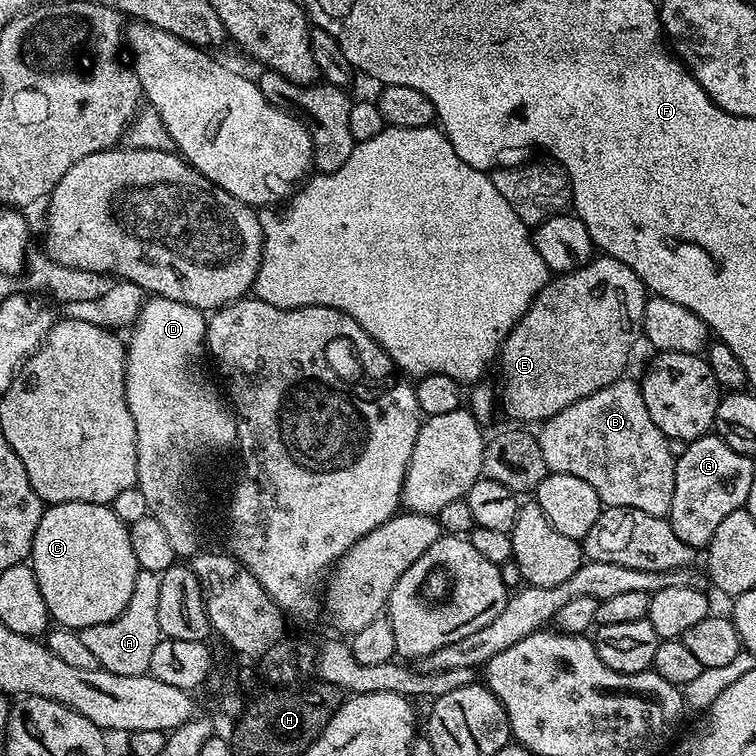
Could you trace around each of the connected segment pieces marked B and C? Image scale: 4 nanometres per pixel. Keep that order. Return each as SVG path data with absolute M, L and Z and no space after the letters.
M628 379L615 380L610 386L566 406L566 410L543 421L538 431L542 458L546 458L549 472L574 474L574 478L590 482L590 486L598 490L601 505L609 508L630 506L634 510L646 510L646 514L667 517L674 498L676 457L670 454L668 437L654 426L654 418L650 418L650 410L646 410L639 383Z
M62 502L61 504L50 504L45 507L42 518L38 522L38 530L34 534L30 567L38 578L38 590L42 590L42 598L48 607L49 617L59 627L71 628L73 630L79 630L86 626L98 626L102 622L110 622L114 618L118 618L118 614L122 614L122 610L126 610L126 602L130 602L130 594L134 594L136 576L142 571L134 558L134 549L130 546L128 525L122 523L118 518L118 514L114 514L111 506L107 504L91 504L90 502Z

